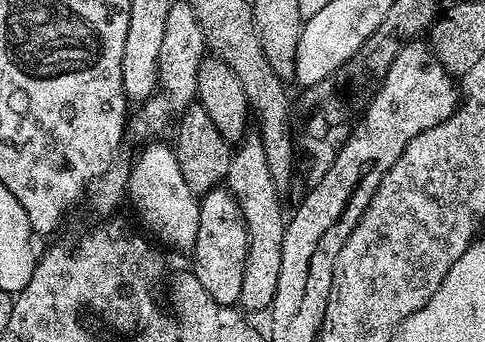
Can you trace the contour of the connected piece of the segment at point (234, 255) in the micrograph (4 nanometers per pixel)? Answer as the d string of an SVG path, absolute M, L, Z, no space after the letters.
M216 188L198 199L199 219L197 220L197 244L193 251L195 266L193 273L201 280L201 288L213 296L222 306L235 306L241 299L241 284L245 280L245 260L247 259L247 225L243 223L243 213L237 200L226 188Z

